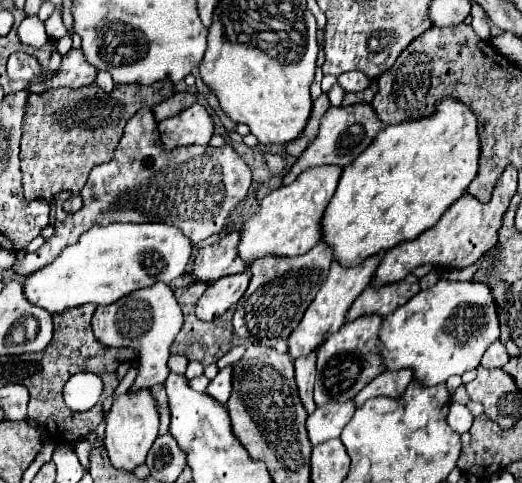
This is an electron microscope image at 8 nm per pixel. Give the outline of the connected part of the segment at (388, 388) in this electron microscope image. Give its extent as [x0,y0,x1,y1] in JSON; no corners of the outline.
[356,369,412,407]

